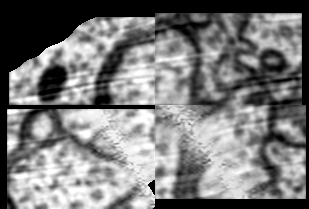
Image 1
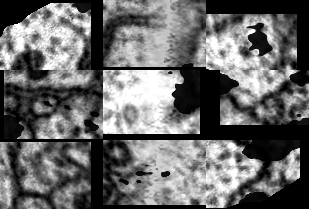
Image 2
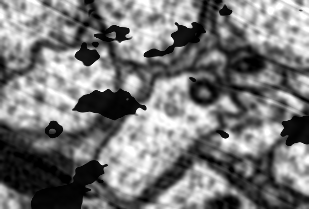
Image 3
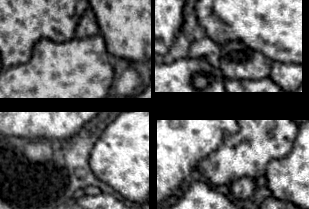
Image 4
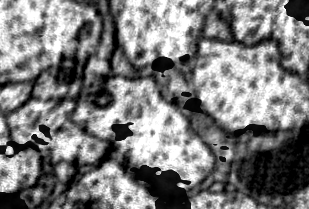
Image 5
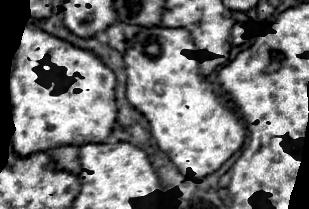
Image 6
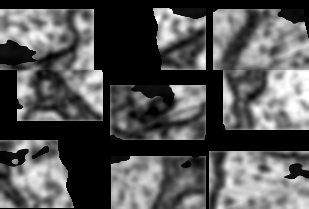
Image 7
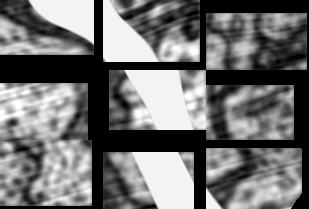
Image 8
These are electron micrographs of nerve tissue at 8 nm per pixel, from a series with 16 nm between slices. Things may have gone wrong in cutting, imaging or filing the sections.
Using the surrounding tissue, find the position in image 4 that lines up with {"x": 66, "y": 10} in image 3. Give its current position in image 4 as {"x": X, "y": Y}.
{"x": 65, "y": 3}

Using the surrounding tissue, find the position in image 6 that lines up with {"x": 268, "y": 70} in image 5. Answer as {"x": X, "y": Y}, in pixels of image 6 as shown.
{"x": 99, "y": 208}

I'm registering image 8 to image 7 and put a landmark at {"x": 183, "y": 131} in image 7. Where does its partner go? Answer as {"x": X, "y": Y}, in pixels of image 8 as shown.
{"x": 223, "y": 23}

